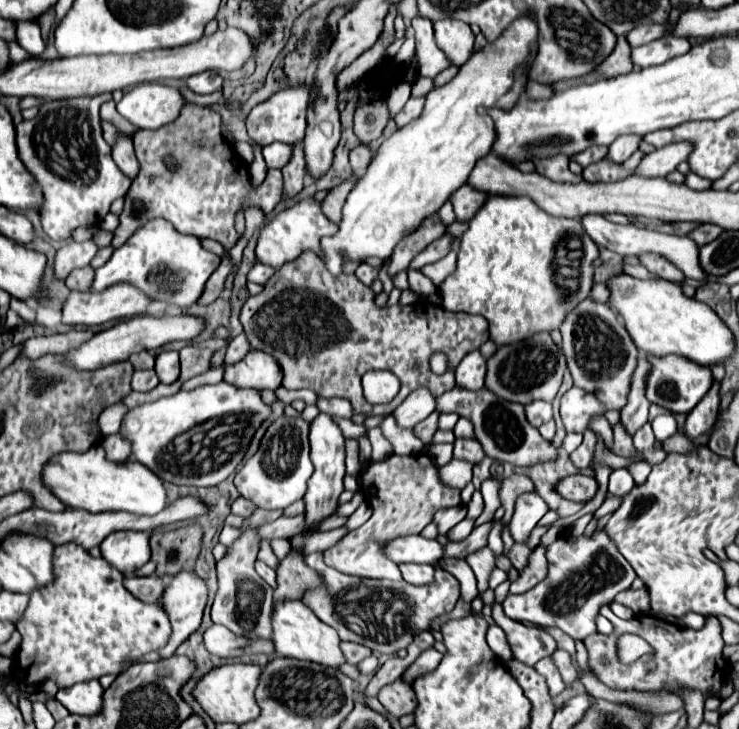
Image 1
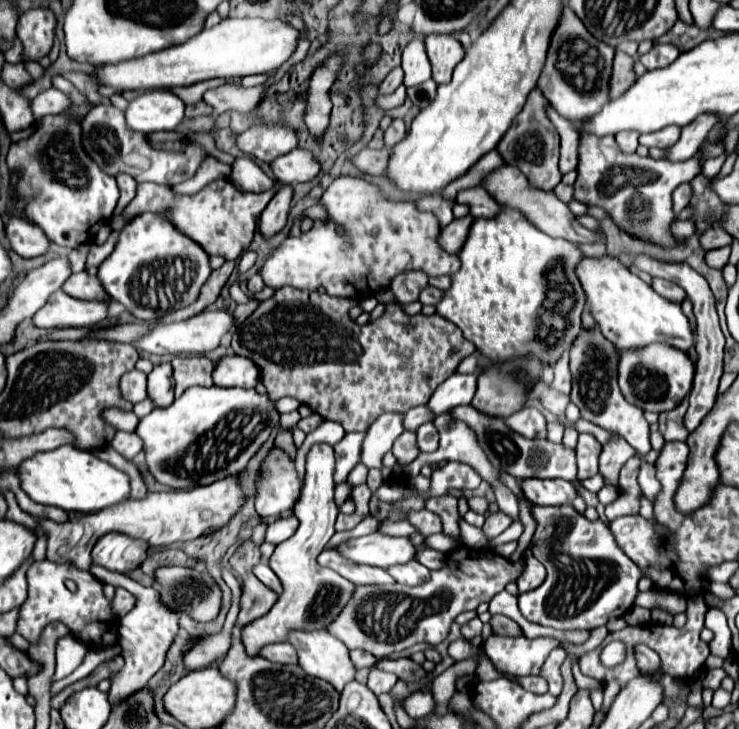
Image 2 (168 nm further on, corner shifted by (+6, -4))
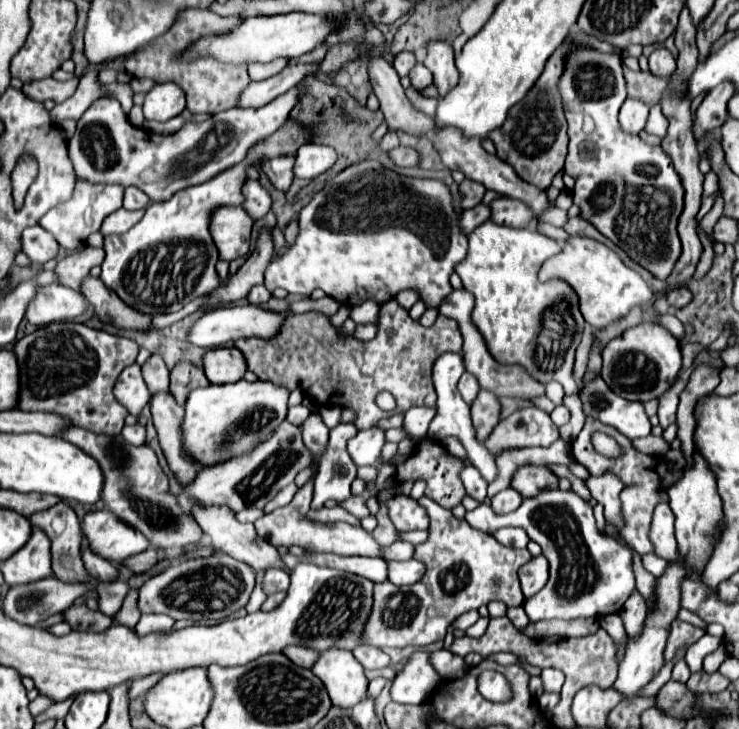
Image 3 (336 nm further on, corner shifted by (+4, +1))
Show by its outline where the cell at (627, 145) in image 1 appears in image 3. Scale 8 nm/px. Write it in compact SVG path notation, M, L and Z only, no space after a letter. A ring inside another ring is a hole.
M631 97L625 99L621 113L619 113L619 123L623 127L623 131L627 133L639 133L645 127L649 115L649 105L645 105L643 101L635 101Z

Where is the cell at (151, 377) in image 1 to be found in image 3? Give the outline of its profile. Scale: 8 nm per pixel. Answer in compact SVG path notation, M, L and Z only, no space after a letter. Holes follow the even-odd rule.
M137 363L123 369L123 373L119 375L119 379L115 383L113 393L115 393L115 399L135 417L141 413L141 409L151 399L149 389L141 377L141 367Z

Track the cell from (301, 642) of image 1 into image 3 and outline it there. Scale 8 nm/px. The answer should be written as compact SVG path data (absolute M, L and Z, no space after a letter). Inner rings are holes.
M343 649L323 651L313 667L313 673L323 681L331 705L337 709L351 709L351 705L367 697L367 677L361 663Z

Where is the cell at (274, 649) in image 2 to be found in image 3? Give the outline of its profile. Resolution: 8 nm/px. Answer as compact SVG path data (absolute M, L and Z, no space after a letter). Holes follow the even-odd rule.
M299 645L287 647L283 653L285 653L295 665L299 665L299 667L307 667L307 669L311 669L313 663L319 659L319 651L309 649L309 647L299 647Z

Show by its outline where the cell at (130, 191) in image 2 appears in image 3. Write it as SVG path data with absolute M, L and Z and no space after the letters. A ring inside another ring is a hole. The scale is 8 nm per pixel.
M127 187L125 189L125 199L123 199L123 207L125 209L145 209L149 207L149 197L137 189L137 187Z

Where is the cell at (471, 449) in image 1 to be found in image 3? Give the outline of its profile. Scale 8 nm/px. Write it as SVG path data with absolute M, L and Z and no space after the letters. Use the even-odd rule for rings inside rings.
M465 467L461 473L461 479L463 479L463 485L467 489L467 495L473 497L475 501L483 503L487 497L487 481L483 481L481 473L475 467Z

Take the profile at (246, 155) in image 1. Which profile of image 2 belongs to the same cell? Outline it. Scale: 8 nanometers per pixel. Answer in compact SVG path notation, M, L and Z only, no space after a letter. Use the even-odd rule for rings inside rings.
M237 158L233 162L231 182L243 192L265 192L273 186L273 180L251 158Z

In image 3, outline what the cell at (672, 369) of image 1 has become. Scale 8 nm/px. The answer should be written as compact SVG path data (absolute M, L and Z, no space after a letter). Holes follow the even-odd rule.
M639 323L627 329L623 335L603 347L601 357L601 377L611 387L611 391L623 399L639 403L661 397L673 385L681 369L681 349L677 339L667 329L655 323Z

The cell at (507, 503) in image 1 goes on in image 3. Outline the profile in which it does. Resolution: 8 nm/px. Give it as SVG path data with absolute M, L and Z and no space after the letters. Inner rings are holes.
M423 439L415 445L411 457L397 465L397 473L395 473L395 481L397 483L405 483L405 481L425 481L425 495L435 499L435 503L443 505L445 509L453 509L461 503L461 499L465 497L465 489L463 489L463 483L459 481L459 473L463 469L463 461L453 457L441 441L433 441L433 439Z

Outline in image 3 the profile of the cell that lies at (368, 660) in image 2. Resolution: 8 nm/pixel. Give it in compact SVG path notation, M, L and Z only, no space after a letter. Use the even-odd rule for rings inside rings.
M361 645L353 651L353 655L365 669L383 669L389 665L389 655L373 645Z

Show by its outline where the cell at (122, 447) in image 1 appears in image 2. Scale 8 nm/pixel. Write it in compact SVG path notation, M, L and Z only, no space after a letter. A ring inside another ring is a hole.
M117 432L111 442L111 448L119 452L123 458L133 460L141 452L141 438L133 432Z

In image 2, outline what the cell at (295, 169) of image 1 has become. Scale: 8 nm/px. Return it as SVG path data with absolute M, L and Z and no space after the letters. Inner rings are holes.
M285 184L285 186L273 196L273 200L267 204L267 208L265 208L263 214L261 214L259 228L261 228L263 236L269 238L269 236L277 234L277 232L285 226L291 200L293 200L293 186L291 186L291 184Z

